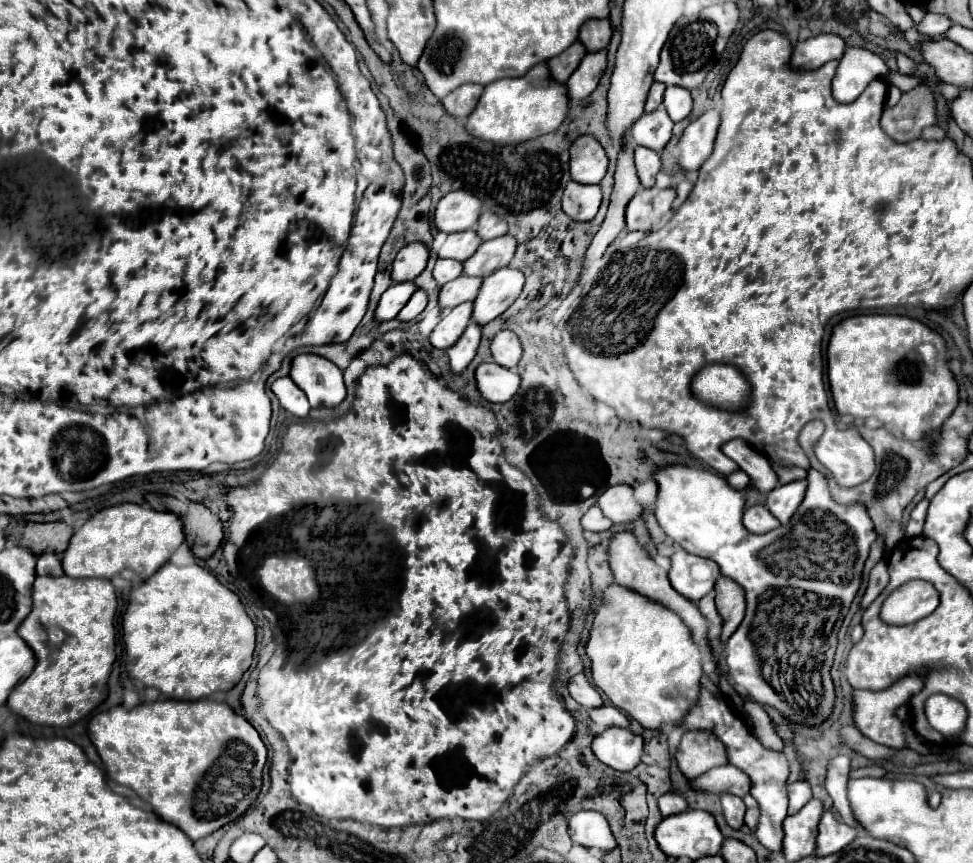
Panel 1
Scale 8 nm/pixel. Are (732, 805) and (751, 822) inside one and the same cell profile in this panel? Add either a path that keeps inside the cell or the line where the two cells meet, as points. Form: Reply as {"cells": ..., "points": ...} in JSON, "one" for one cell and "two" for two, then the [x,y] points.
{"cells":"two","points":[[743,798],[744,804],[746,805],[746,813],[744,818],[745,824]]}

